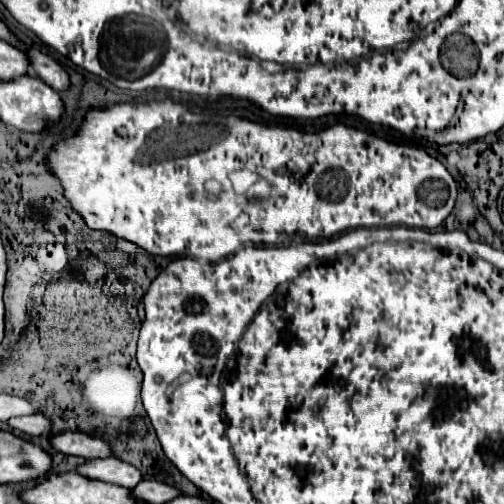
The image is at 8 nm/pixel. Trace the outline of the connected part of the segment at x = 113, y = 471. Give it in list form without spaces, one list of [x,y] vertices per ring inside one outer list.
[[[92,458],[86,460],[84,464],[76,466],[76,474],[84,476],[84,478],[92,478],[92,480],[100,480],[100,482],[110,482],[110,484],[118,484],[124,488],[136,486],[142,480],[142,474],[118,460],[118,458]]]

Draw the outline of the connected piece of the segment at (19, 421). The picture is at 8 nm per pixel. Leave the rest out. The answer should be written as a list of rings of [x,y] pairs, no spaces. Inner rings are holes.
[[[28,414],[28,416],[16,416],[8,420],[8,426],[14,430],[20,430],[30,436],[40,436],[50,430],[48,418],[42,418],[42,414]]]

